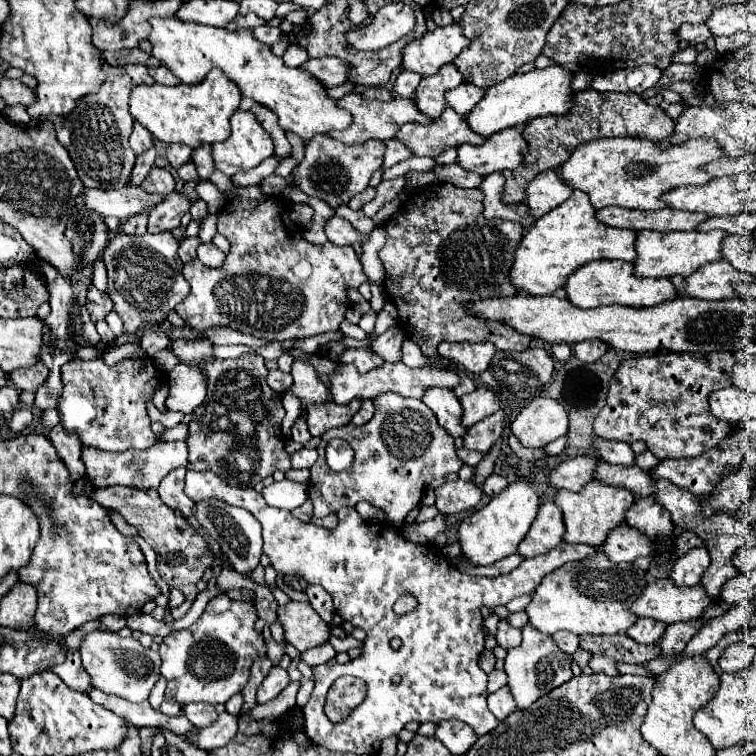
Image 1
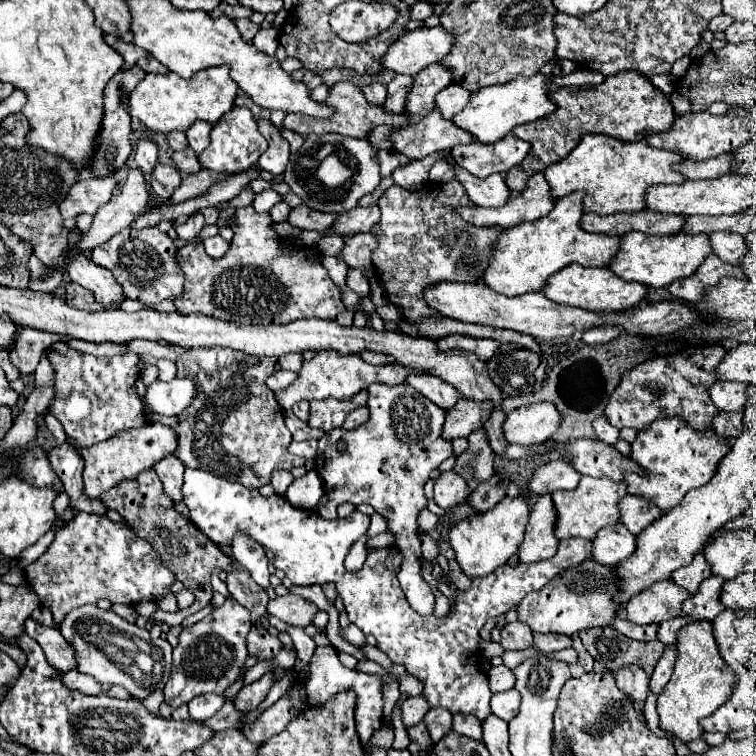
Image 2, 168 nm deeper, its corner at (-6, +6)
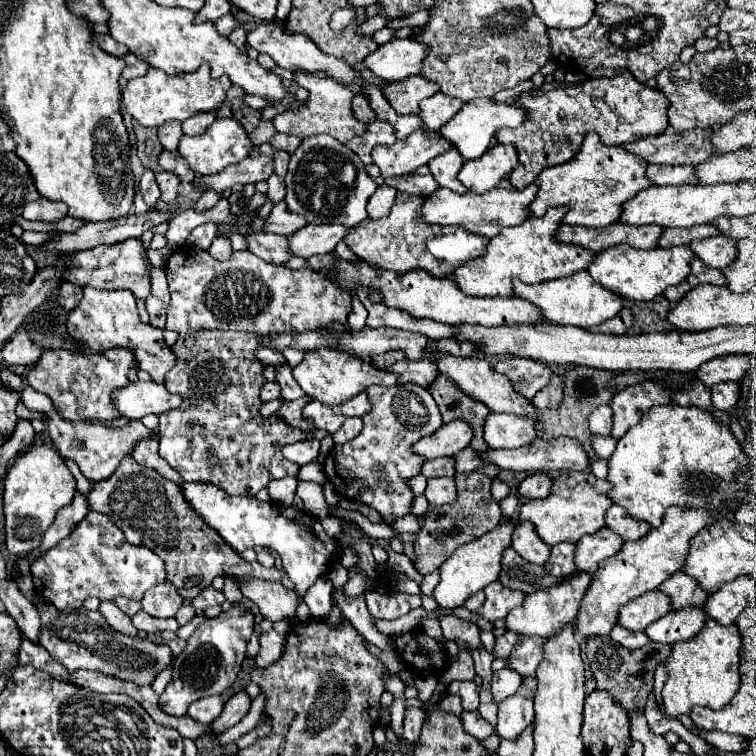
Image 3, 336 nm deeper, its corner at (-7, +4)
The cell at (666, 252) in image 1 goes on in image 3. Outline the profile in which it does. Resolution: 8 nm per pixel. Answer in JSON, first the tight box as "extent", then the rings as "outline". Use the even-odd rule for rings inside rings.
{"extent":[587,243,695,301],"outline":[[[619,243],[611,249],[601,251],[595,261],[587,267],[591,277],[605,285],[607,289],[619,293],[621,297],[629,301],[651,301],[653,297],[661,295],[667,287],[679,285],[683,279],[691,273],[691,259],[695,259],[695,253],[689,245],[679,247],[653,247],[653,249],[635,249],[631,245]]]}

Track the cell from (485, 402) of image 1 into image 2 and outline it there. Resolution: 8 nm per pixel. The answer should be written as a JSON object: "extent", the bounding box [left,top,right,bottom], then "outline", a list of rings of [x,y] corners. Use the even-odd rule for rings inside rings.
{"extent":[442,399,494,439],"outline":[[[460,399],[452,409],[448,409],[446,413],[446,423],[442,429],[442,437],[444,439],[458,439],[458,437],[468,437],[470,433],[478,431],[484,421],[490,415],[490,409],[494,405],[492,403],[478,403],[472,399]]]}

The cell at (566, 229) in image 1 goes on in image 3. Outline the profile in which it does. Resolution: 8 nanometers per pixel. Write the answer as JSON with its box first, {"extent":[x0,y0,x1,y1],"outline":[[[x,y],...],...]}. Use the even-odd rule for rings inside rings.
{"extent":[453,205,595,297],"outline":[[[567,205],[551,207],[543,217],[531,217],[529,221],[507,227],[499,235],[495,235],[489,245],[487,253],[483,257],[467,261],[463,267],[459,267],[453,273],[453,279],[457,285],[461,285],[465,295],[473,297],[511,297],[513,295],[513,279],[519,279],[521,283],[541,283],[547,279],[559,279],[573,275],[581,269],[587,269],[587,265],[595,259],[595,251],[583,249],[581,245],[561,243],[557,239],[557,231],[563,225],[563,217],[569,211]]]}

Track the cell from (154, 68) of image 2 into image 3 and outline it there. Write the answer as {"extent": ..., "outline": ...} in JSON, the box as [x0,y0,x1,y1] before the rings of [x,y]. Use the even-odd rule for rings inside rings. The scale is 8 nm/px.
{"extent":[123,53,151,79],"outline":[[[127,53],[125,57],[125,69],[123,69],[123,77],[125,79],[135,79],[135,77],[143,77],[143,75],[147,75],[147,71],[151,69],[151,65],[149,63],[143,63],[139,57],[135,57],[133,53]]]}

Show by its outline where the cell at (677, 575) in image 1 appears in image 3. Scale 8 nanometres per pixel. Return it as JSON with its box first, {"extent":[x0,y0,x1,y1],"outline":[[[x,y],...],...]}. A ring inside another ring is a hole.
{"extent":[659,573,709,609],"outline":[[[675,573],[671,575],[667,581],[661,583],[659,587],[663,593],[671,595],[671,603],[673,609],[683,609],[683,607],[691,607],[691,605],[703,605],[709,597],[707,591],[703,591],[703,587],[687,573]]]}

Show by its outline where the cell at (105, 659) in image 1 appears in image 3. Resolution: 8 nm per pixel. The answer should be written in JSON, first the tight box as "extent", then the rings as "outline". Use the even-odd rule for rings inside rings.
{"extent":[39,603,173,685],"outline":[[[39,603],[41,615],[41,645],[51,653],[51,657],[63,663],[69,673],[77,669],[89,669],[103,675],[117,677],[121,681],[133,681],[135,685],[151,685],[153,679],[173,667],[173,653],[167,645],[157,645],[149,639],[129,637],[107,625],[99,611],[89,609],[55,609],[53,605]]]}

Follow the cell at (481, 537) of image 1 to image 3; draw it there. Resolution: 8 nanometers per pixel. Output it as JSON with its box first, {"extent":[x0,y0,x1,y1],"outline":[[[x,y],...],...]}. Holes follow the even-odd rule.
{"extent":[433,519,515,609],"outline":[[[503,519],[495,529],[491,529],[483,537],[469,541],[467,545],[461,545],[459,549],[455,549],[455,553],[451,557],[447,557],[447,561],[441,565],[441,581],[433,591],[435,601],[445,609],[453,609],[457,605],[463,605],[463,601],[469,595],[481,591],[491,581],[495,581],[501,571],[503,551],[511,545],[513,531],[515,531],[515,525],[509,519]]]}

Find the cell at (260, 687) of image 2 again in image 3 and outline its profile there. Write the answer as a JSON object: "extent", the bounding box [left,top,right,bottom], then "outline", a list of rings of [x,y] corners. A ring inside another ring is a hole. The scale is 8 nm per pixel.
{"extent":[211,691,251,733],"outline":[[[247,691],[235,693],[235,695],[225,703],[223,713],[211,723],[213,731],[215,731],[215,733],[221,733],[221,731],[233,727],[235,723],[239,723],[239,721],[247,715],[249,707],[251,707],[251,697],[247,695]]]}

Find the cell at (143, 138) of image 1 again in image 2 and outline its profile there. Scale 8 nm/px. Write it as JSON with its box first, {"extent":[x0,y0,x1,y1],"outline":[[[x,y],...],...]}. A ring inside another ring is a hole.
{"extent":[134,139,158,189],"outline":[[[140,139],[140,143],[136,145],[136,151],[134,151],[134,165],[142,171],[148,189],[150,189],[150,175],[156,167],[156,149],[158,147],[150,139]]]}

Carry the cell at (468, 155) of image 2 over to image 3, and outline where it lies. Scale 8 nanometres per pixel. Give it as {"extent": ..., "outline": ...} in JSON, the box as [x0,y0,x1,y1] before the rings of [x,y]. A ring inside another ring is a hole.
{"extent":[459,143,517,193],"outline":[[[497,143],[487,149],[487,153],[475,161],[465,161],[459,171],[459,181],[471,187],[473,193],[485,193],[499,185],[499,181],[517,167],[515,145]]]}

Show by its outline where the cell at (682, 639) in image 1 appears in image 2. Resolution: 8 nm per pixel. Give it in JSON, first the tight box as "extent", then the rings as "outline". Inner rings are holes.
{"extent":[650,647,676,695],"outline":[[[666,647],[662,659],[658,661],[656,669],[654,669],[654,675],[650,677],[650,691],[660,695],[664,691],[664,685],[670,681],[670,675],[672,675],[672,667],[674,667],[674,661],[676,661],[676,647]]]}

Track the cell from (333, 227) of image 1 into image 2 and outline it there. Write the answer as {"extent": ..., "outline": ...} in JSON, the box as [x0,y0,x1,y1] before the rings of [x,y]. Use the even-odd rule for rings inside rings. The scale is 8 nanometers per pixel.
{"extent":[286,205,338,233],"outline":[[[300,205],[300,207],[290,209],[286,221],[300,229],[314,229],[318,233],[326,233],[330,229],[332,221],[336,221],[336,219],[338,219],[338,215],[334,215],[334,213],[320,213],[306,205]]]}

